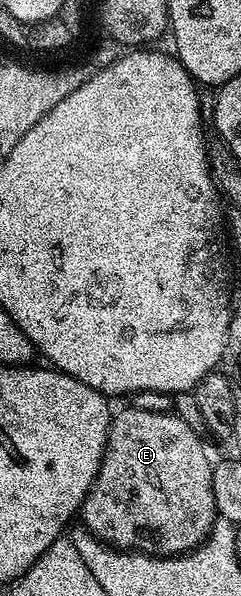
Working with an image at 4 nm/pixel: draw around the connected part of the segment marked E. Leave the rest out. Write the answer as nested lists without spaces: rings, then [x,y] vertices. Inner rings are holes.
[[[116,410],[107,429],[107,444],[97,477],[81,508],[81,523],[102,543],[121,551],[170,557],[185,555],[202,545],[214,525],[213,459],[203,448],[201,435],[176,413]]]

